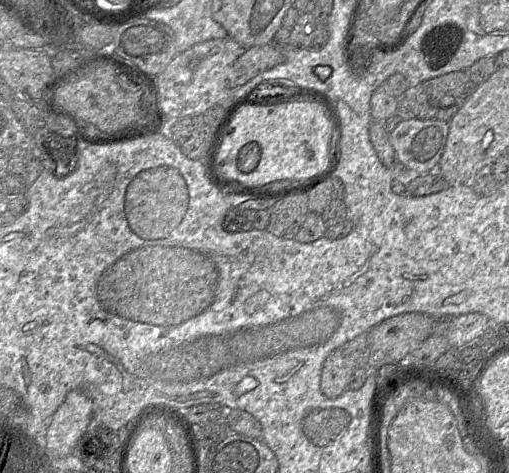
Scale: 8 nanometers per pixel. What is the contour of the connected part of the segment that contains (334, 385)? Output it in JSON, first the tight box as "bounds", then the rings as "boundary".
{"bounds":[320,347,354,399],"boundary":[[[342,347],[332,352],[325,360],[321,373],[320,388],[329,399],[339,397],[348,389],[354,368],[348,357],[342,355]]]}

